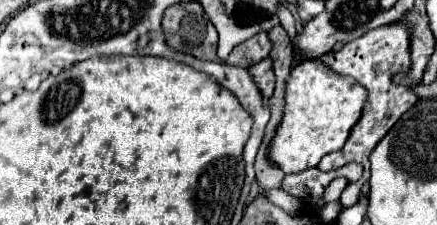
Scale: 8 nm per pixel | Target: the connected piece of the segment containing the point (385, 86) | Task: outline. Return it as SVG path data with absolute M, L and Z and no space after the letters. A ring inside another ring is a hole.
M389 24L389 26L381 26L381 28L375 28L375 30L369 30L365 32L365 36L357 38L357 40L351 40L347 42L341 50L337 52L329 52L325 56L321 56L321 62L325 66L329 66L333 72L337 74L345 74L345 76L353 76L355 80L359 80L361 86L367 88L367 102L365 102L365 108L361 112L361 120L353 126L353 132L349 134L349 140L345 142L345 148L341 148L341 152L333 152L333 154L327 154L323 156L321 164L317 168L321 168L323 172L327 170L335 170L335 168L341 168L349 162L359 162L363 166L363 176L361 180L349 184L339 202L349 208L349 206L355 206L357 200L359 200L359 194L361 194L361 186L369 180L369 154L371 150L377 146L377 142L389 132L389 128L397 122L397 118L401 114L405 114L419 98L413 94L413 86L397 86L393 84L391 76L401 72L401 70L407 70L409 64L411 64L411 56L409 56L409 36L407 36L407 26L405 24Z

